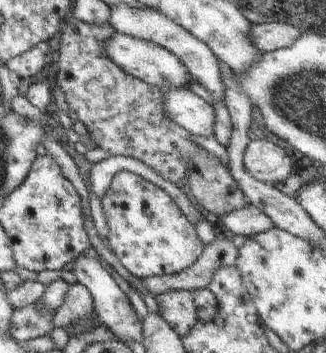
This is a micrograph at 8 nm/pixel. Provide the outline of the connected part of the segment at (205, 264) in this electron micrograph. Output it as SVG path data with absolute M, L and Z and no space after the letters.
M218 233L217 239L211 245L205 246L202 254L192 266L175 275L162 275L159 277L148 277L142 279L142 284L149 290L152 296L156 296L166 291L190 291L198 289L208 289L211 278L216 271L222 267L236 267L239 257L239 248L231 241L231 237Z

